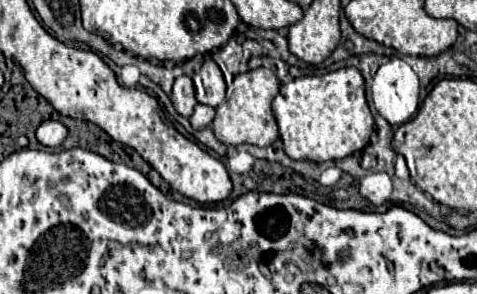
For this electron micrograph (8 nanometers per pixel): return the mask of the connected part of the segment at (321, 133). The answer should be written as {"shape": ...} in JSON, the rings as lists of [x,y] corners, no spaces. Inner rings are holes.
{"shape":[[[345,67],[337,69],[319,77],[299,77],[293,79],[287,85],[281,85],[279,95],[273,99],[273,115],[279,125],[279,135],[285,147],[285,153],[291,159],[301,159],[301,161],[313,161],[313,163],[323,163],[323,161],[337,161],[347,155],[353,155],[361,151],[373,133],[373,115],[369,111],[367,99],[365,99],[365,87],[363,87],[363,77],[355,67]]]}

